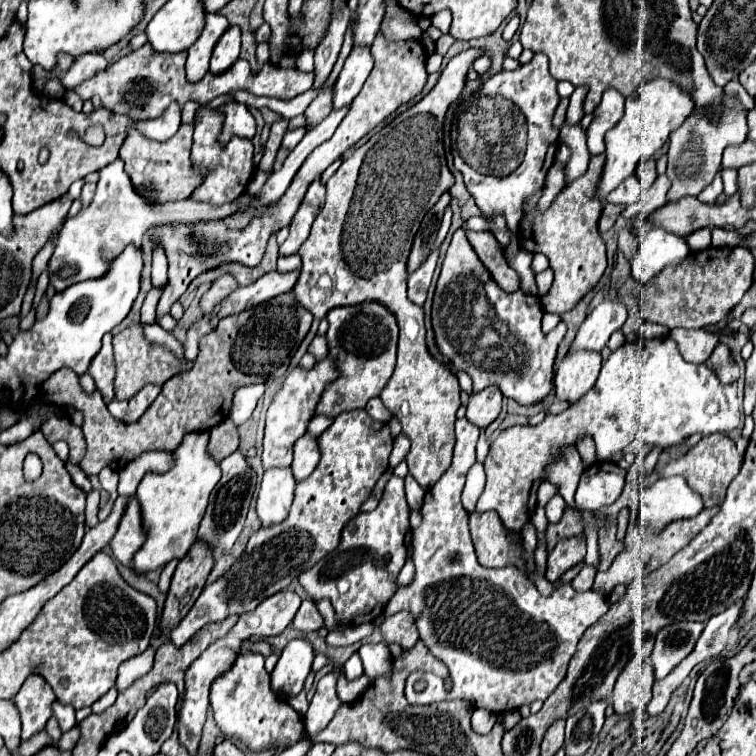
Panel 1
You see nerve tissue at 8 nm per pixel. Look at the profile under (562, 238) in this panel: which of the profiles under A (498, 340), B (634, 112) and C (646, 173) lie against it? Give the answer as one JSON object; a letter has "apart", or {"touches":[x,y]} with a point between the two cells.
{"A":{"touches":[541,305]},"B":{"touches":[598,180]},"C":"apart"}

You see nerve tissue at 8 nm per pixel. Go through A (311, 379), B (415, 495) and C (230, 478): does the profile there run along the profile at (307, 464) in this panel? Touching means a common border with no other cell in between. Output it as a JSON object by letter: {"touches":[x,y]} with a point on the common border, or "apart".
{"A":{"touches":[292,449]},"B":"apart","C":"apart"}

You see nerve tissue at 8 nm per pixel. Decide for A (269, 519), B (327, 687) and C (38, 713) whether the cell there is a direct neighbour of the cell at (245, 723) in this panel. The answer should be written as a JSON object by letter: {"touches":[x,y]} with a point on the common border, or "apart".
{"A":"apart","B":{"touches":[304,725]},"C":"apart"}

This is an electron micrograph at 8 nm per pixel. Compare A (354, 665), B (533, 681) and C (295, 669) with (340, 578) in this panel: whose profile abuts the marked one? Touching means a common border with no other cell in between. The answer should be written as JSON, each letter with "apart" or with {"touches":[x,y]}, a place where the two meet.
{"A":"apart","B":{"touches":[389,600]},"C":"apart"}

